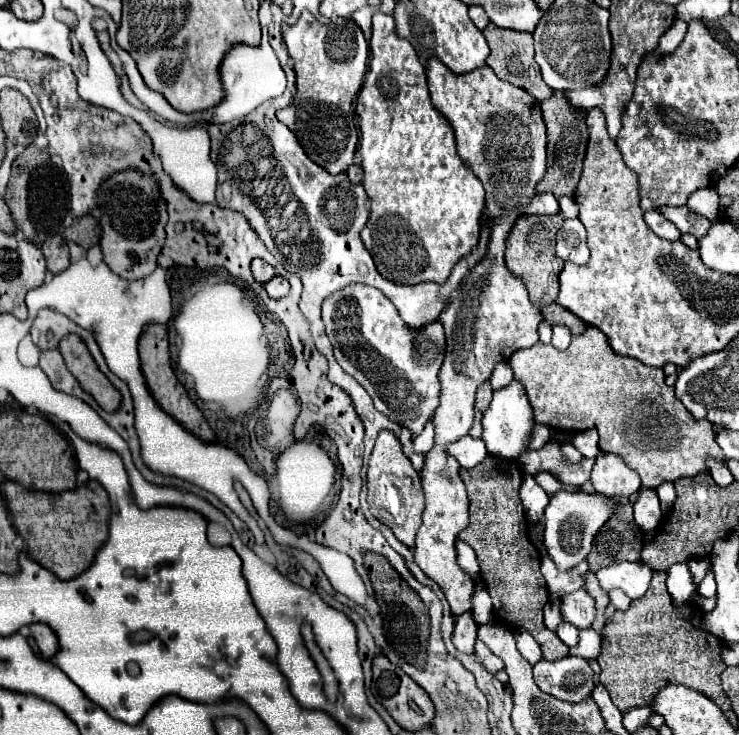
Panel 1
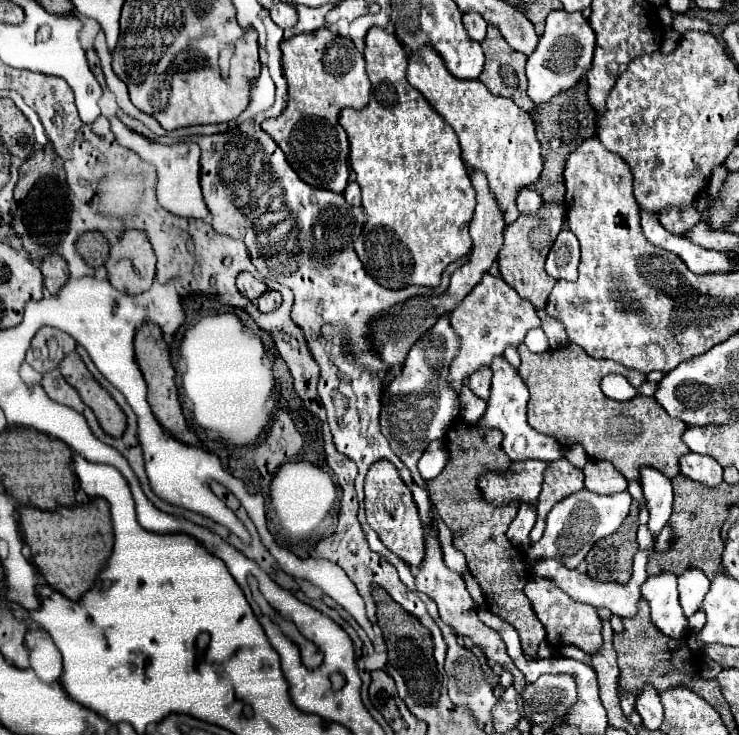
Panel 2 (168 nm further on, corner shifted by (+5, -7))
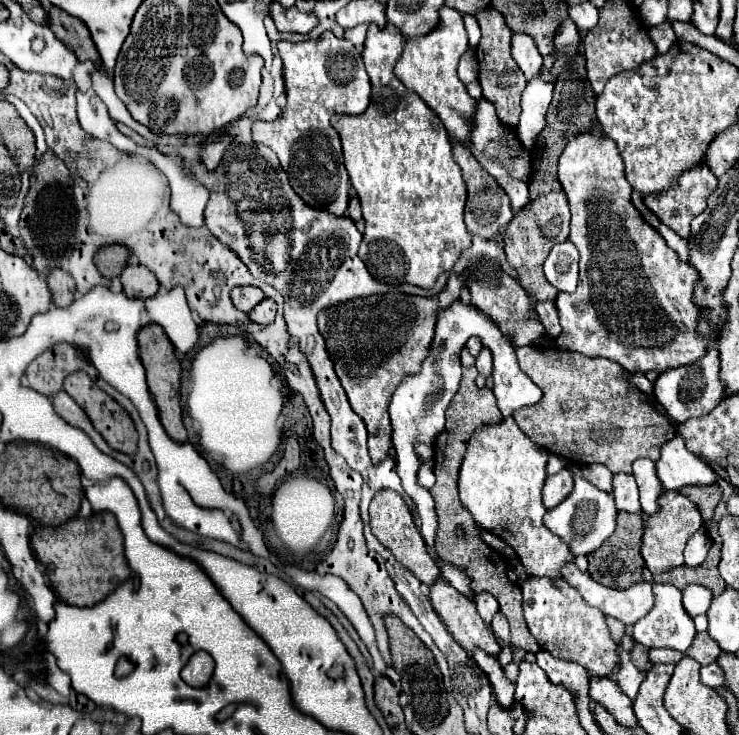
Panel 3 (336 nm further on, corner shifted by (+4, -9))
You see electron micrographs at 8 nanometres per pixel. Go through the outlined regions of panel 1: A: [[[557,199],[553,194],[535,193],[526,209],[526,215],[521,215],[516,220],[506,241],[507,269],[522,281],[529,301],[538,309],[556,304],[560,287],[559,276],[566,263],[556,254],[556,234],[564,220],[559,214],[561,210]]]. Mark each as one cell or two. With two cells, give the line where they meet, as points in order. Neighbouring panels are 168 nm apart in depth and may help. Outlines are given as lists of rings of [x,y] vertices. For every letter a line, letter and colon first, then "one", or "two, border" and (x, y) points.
A: two, border (526, 215), (543, 215), (559, 215)

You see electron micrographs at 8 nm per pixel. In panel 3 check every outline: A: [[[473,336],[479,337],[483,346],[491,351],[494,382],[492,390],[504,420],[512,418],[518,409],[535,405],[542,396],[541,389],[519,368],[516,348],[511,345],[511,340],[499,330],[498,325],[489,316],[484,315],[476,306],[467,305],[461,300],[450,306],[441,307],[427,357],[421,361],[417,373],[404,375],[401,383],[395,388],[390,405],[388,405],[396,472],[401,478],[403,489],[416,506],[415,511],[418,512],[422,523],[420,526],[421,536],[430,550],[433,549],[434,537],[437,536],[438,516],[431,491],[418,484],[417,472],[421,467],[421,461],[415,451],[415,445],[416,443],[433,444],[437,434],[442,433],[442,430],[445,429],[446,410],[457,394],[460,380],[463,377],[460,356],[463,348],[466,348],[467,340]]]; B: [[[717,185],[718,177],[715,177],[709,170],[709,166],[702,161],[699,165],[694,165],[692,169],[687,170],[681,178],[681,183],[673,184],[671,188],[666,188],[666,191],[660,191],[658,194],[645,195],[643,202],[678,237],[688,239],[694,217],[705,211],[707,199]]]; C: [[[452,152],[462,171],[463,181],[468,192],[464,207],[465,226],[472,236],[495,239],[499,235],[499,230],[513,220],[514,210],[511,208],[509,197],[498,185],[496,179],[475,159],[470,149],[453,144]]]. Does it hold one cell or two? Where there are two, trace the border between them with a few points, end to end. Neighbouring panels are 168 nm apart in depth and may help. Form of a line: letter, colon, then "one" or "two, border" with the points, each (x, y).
A: one
B: one
C: one

